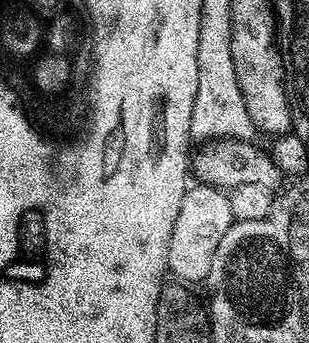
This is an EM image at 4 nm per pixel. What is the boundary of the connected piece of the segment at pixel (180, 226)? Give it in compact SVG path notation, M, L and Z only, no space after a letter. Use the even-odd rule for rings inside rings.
M202 185L190 186L183 197L179 216L172 227L171 244L168 247L168 272L176 280L187 285L204 282L211 271L211 259L215 259L215 247L234 223L231 203L220 188Z

